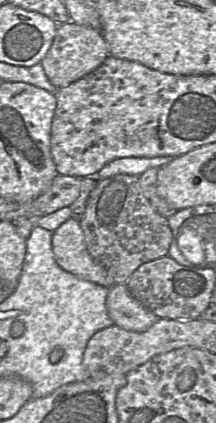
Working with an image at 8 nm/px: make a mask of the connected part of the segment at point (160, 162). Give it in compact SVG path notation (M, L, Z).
M157 156L157 157L122 157L107 163L98 173L92 176L96 180L110 178L118 174L128 174L140 176L149 168L160 168L176 157Z

